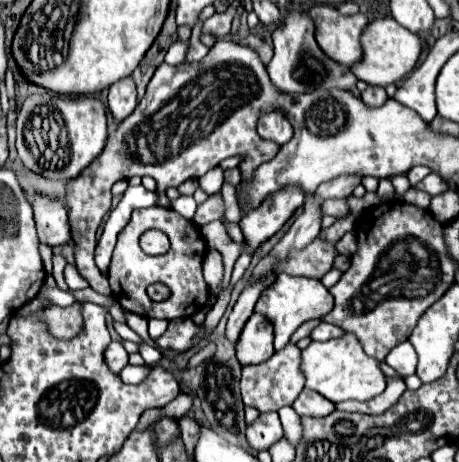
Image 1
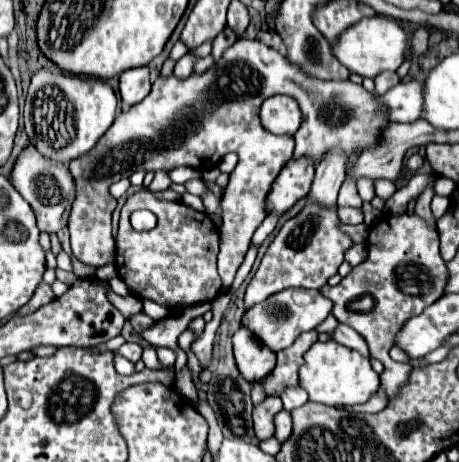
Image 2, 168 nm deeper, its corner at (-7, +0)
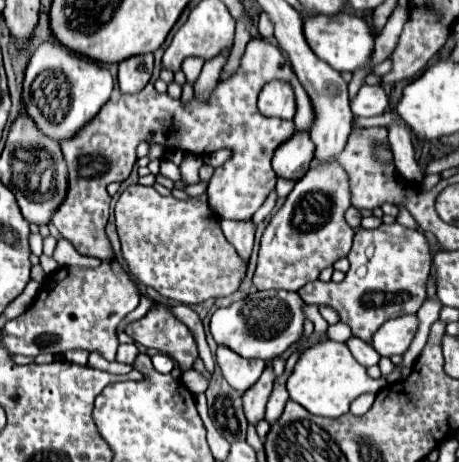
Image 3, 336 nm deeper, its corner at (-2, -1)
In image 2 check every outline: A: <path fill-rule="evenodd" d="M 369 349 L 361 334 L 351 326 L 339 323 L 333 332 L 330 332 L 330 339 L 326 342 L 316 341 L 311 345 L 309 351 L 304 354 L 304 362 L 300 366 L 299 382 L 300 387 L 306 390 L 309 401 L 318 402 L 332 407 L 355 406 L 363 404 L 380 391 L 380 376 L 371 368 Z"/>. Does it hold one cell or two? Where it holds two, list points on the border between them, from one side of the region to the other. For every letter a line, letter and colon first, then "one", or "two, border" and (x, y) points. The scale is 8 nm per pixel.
A: two, border (329, 339), (357, 349), (368, 358)

